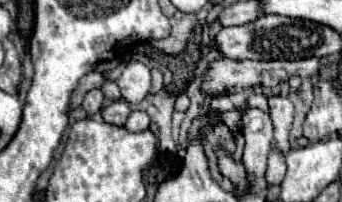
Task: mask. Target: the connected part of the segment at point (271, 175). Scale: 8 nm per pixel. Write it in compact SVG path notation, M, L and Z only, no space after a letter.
M273 146L273 148L269 150L267 172L265 172L265 176L267 176L267 184L269 184L269 186L277 186L277 184L283 180L285 170L287 170L287 166L285 166L285 156L283 156L281 150L277 150L277 148Z

